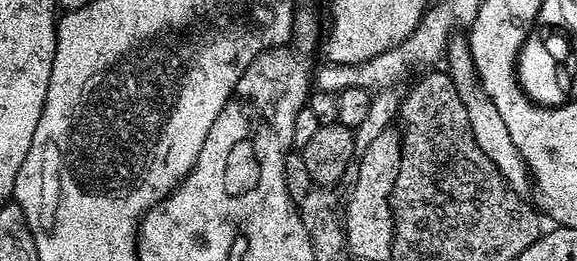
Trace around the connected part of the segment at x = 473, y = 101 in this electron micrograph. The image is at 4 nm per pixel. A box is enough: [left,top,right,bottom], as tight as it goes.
[444,32,533,196]

